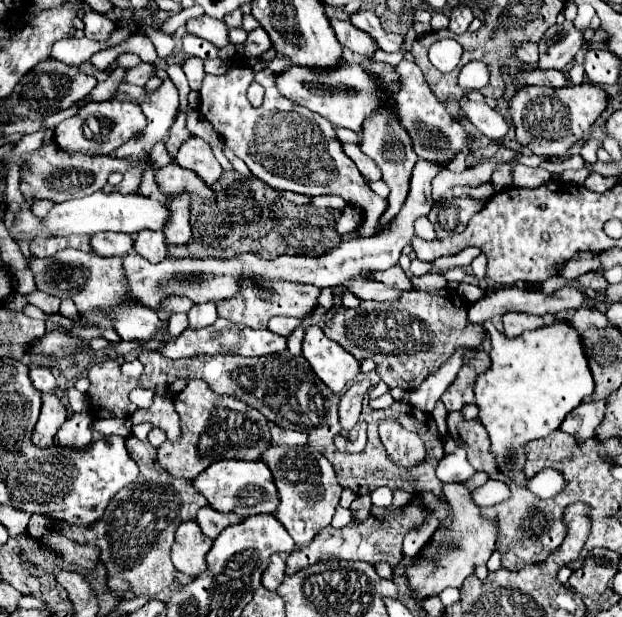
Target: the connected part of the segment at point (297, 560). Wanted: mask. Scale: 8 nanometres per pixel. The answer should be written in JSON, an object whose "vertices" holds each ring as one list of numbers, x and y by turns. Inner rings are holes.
{"vertices":[[403,505,399,509,389,509,389,507,371,507,371,513,365,521,357,523,351,521,349,525,335,529,327,525,317,533,317,537,301,549,295,549,287,557,287,573,295,573,297,569,305,569,307,565,323,563,323,561,335,561,335,559,353,559,353,561,367,561,367,563,389,563,391,567,397,567,403,561,403,551,401,543,403,537,409,529,421,525,425,521,425,507,423,505]]}

